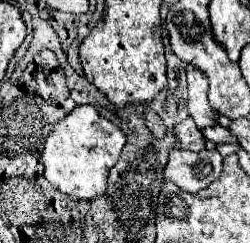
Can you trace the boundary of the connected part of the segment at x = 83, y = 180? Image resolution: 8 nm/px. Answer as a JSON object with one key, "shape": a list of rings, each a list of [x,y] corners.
{"shape":[[[79,105],[67,117],[63,117],[55,125],[53,133],[45,139],[41,153],[45,165],[45,179],[61,193],[85,201],[95,199],[105,193],[109,169],[117,163],[123,145],[125,135],[111,121],[101,117],[91,105]]]}

